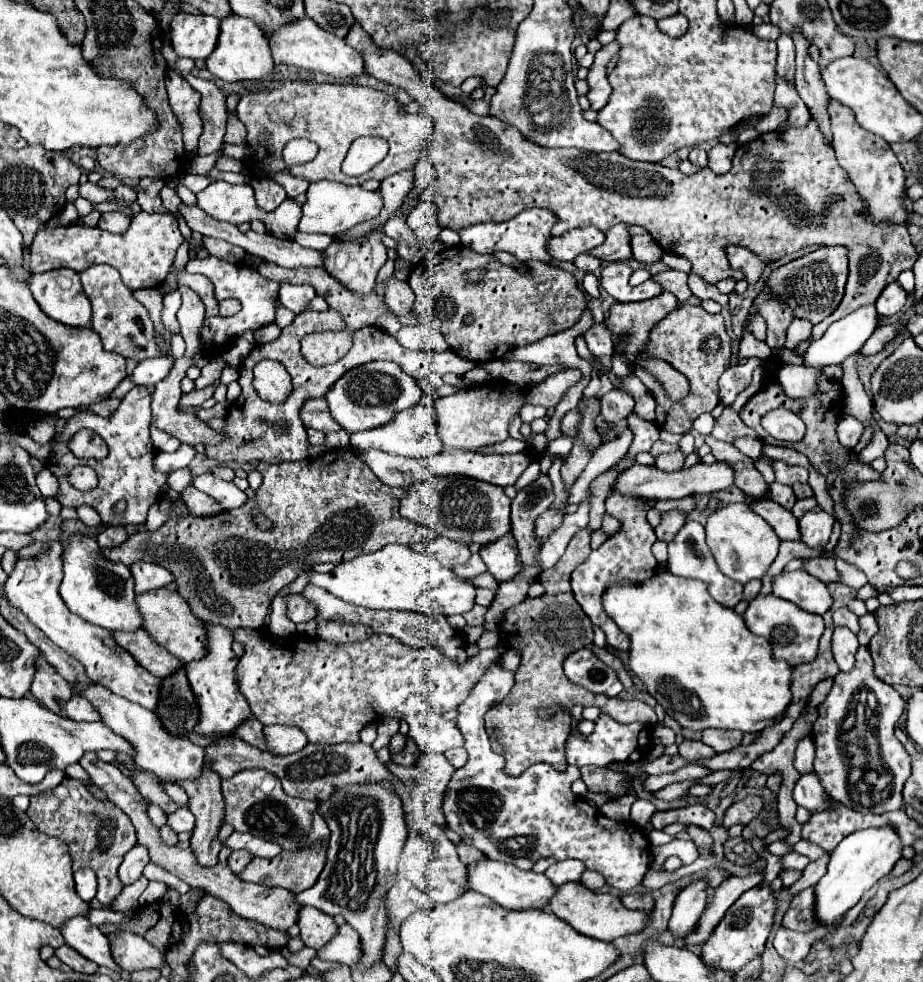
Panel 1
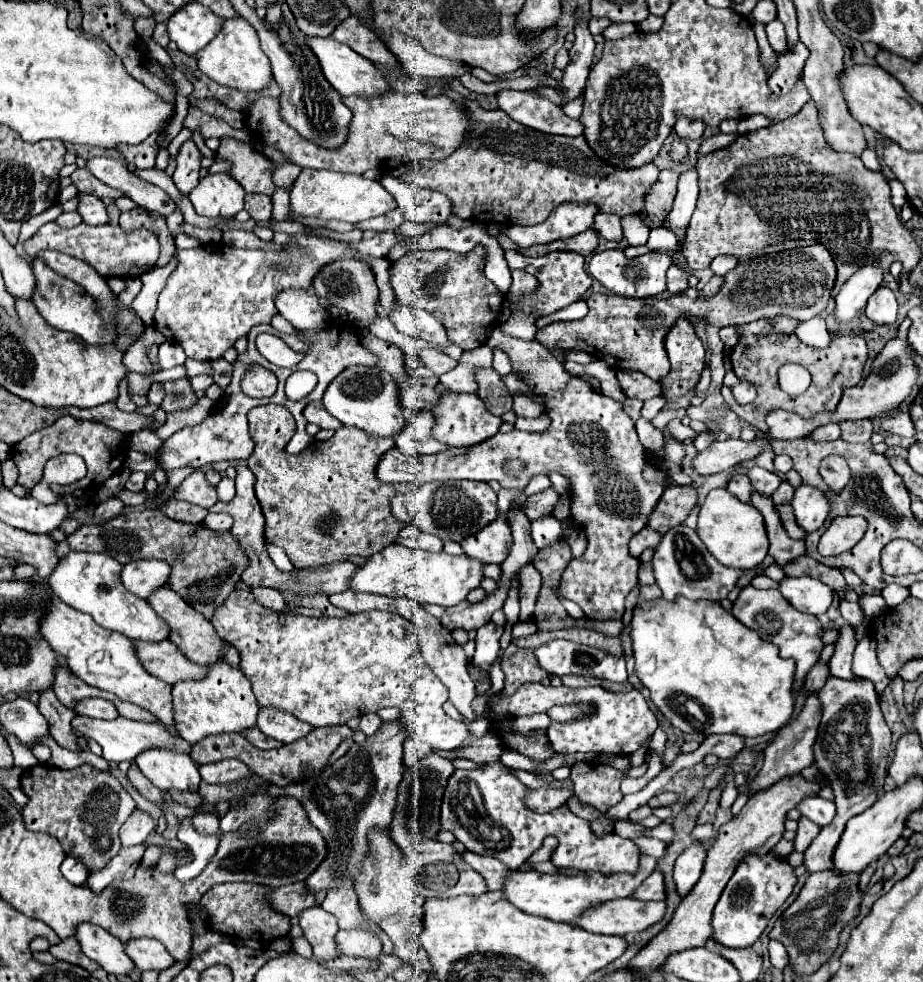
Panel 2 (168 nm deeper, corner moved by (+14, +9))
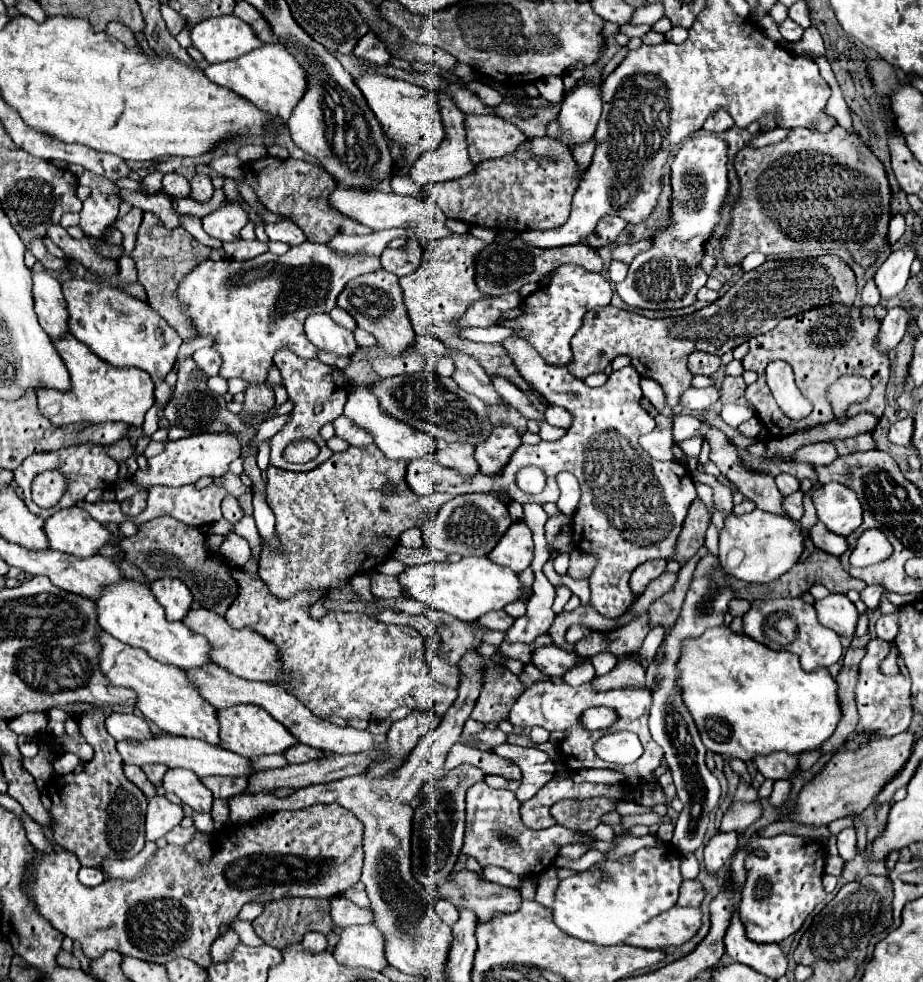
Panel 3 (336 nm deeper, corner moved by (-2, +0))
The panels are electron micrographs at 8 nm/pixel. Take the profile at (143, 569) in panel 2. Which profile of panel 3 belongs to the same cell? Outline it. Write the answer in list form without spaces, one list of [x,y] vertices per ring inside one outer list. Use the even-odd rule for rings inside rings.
[[[160,578],[150,584],[150,590],[166,610],[168,620],[184,620],[192,608],[192,594],[182,580]]]

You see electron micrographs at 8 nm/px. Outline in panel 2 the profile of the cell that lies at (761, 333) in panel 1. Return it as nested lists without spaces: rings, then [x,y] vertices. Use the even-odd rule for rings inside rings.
[[[722,327],[720,329],[720,339],[724,341],[726,347],[734,347],[738,343],[738,331],[736,331],[736,327]]]

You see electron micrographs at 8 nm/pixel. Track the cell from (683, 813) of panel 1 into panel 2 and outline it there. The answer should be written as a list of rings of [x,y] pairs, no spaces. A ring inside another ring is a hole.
[[[664,791],[664,793],[660,793],[660,795],[654,795],[654,797],[648,801],[648,805],[650,805],[652,809],[658,809],[658,807],[672,807],[676,801],[678,801],[678,793]]]

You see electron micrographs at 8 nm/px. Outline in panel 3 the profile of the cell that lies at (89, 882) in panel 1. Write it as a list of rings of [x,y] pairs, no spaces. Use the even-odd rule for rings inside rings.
[[[80,868],[78,878],[84,886],[98,886],[104,882],[104,872],[100,868]]]

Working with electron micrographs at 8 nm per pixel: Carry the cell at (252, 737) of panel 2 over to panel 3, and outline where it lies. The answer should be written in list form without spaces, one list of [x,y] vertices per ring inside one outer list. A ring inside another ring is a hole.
[[[296,744],[296,746],[292,746],[292,750],[288,750],[288,752],[284,754],[284,758],[288,760],[288,764],[302,764],[302,762],[318,760],[318,758],[322,758],[322,756],[324,756],[322,750],[316,750],[316,748],[304,746],[304,744]]]

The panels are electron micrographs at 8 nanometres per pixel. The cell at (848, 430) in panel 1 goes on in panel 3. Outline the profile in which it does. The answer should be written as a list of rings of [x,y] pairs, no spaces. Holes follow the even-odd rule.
[[[816,442],[816,444],[808,444],[798,448],[792,454],[792,462],[806,462],[806,464],[830,464],[832,460],[836,460],[836,448],[830,442]]]

